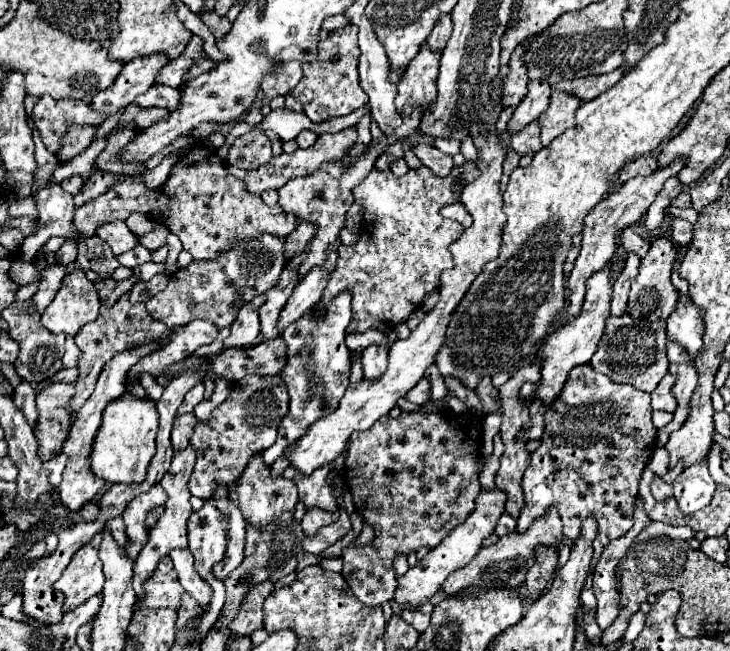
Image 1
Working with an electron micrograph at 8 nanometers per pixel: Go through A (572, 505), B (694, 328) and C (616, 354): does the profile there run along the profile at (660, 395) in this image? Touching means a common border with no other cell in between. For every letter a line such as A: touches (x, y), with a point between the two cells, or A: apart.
A: touches (650, 402)
B: apart
C: touches (659, 382)

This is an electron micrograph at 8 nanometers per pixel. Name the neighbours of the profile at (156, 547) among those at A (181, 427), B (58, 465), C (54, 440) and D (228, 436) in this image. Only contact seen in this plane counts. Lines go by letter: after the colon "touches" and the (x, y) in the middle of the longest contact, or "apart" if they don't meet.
A: touches (182, 448)
B: apart
C: apart
D: touches (193, 468)

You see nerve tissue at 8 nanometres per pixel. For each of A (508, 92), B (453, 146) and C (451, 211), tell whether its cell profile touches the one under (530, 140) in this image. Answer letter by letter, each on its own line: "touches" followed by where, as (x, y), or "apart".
A: apart
B: apart
C: apart

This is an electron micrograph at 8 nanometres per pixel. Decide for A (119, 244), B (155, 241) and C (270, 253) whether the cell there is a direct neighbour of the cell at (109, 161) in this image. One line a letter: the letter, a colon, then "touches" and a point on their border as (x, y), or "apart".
A: touches (109, 222)
B: touches (162, 224)
C: touches (216, 256)

